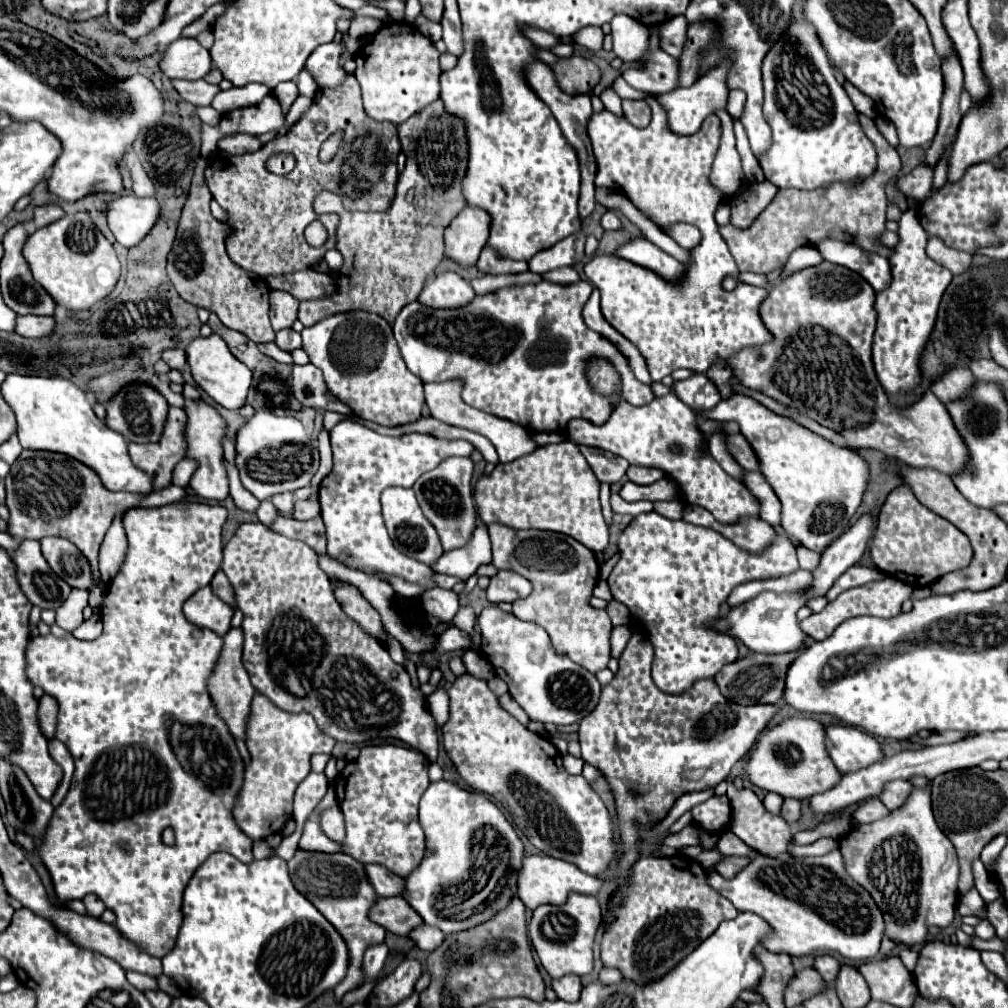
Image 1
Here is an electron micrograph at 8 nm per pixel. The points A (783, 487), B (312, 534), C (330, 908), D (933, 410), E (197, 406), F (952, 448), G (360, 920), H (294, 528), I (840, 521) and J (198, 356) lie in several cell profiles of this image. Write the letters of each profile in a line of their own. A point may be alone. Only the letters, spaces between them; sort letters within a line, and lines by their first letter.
A I
B H
C G
D F
E
J

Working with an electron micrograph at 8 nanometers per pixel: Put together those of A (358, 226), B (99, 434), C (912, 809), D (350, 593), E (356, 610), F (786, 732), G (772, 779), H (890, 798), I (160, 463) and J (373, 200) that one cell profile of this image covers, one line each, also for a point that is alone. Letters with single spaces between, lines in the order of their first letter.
A
B
C
D E
F G
H
I
J

